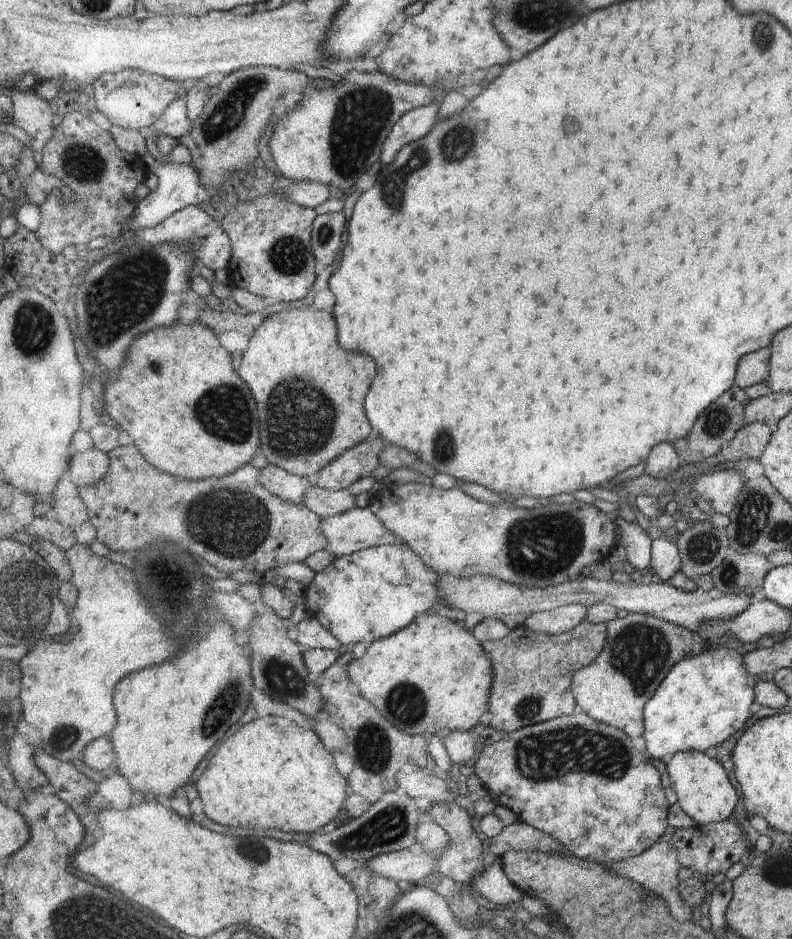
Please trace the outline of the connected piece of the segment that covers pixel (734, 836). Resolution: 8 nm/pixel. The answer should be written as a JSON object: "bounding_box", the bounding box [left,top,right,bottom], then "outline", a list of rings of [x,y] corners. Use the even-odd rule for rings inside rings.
{"bounding_box":[668,820,750,875],"outline":[[[735,820],[696,824],[689,828],[675,828],[668,839],[678,850],[678,859],[682,866],[691,868],[695,875],[714,875],[717,872],[723,872],[739,861],[745,850],[750,849],[745,833],[739,830]]]}

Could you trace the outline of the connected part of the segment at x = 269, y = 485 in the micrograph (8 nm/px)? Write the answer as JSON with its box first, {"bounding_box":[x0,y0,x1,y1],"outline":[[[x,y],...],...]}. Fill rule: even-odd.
{"bounding_box":[260,464,313,504],"outline":[[[271,464],[260,469],[260,483],[271,494],[297,504],[304,504],[305,491],[313,486],[308,477],[291,474],[285,469]]]}

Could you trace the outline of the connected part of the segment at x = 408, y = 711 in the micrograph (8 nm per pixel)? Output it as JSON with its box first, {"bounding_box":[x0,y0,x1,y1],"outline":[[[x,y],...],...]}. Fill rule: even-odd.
{"bounding_box":[348,613,494,735],"outline":[[[426,613],[419,615],[413,624],[393,636],[371,643],[360,659],[350,662],[348,672],[360,693],[391,724],[410,735],[422,735],[424,732],[437,734],[445,728],[451,731],[471,731],[480,724],[479,718],[488,711],[494,675],[490,657],[471,630],[465,630],[461,622]]]}

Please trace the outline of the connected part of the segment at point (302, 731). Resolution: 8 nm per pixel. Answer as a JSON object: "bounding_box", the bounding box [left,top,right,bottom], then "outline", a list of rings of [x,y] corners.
{"bounding_box":[196,715,348,833],"outline":[[[269,715],[249,722],[218,748],[196,782],[204,814],[231,828],[277,828],[317,833],[345,808],[348,779],[335,764],[323,739],[285,717]]]}

